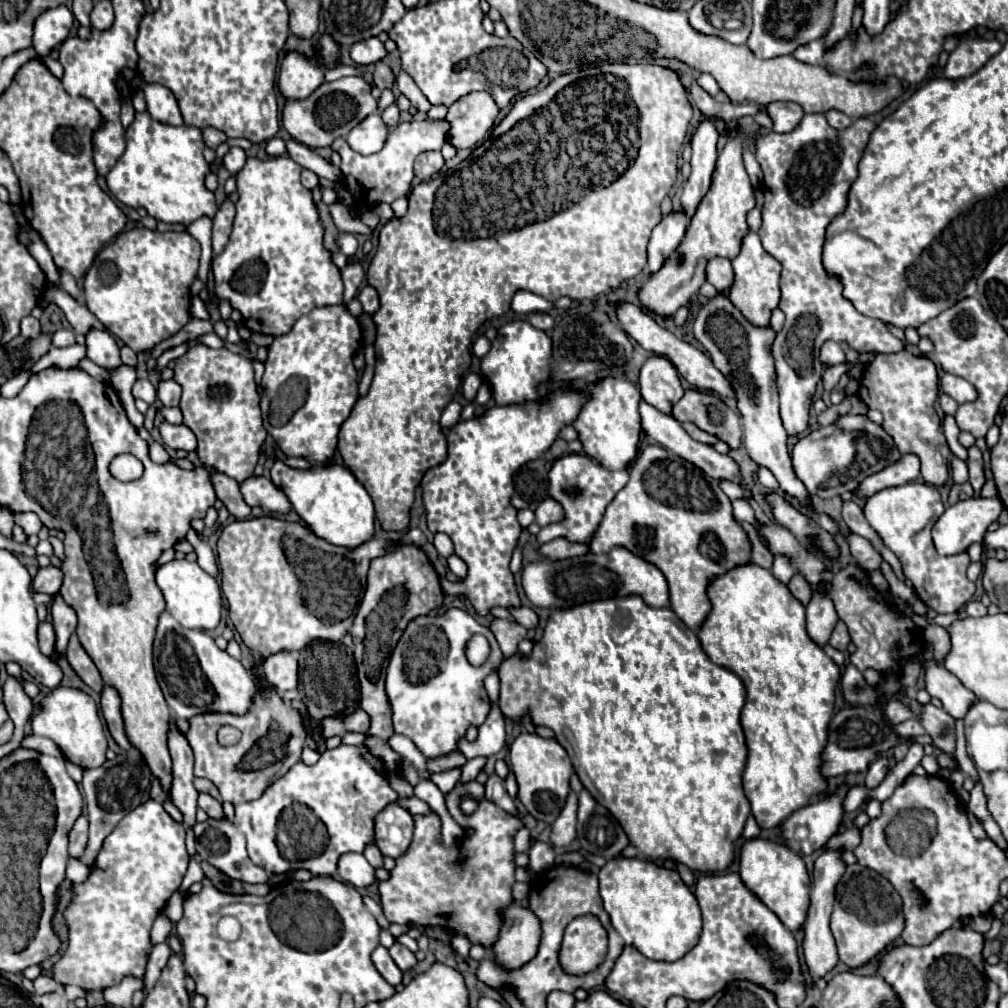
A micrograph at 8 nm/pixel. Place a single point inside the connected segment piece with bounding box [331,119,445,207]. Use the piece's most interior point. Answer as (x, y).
(382, 177)

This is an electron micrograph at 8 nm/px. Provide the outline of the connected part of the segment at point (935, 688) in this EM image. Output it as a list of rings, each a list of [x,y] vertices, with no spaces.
[[[925,659],[921,665],[925,667],[925,689],[929,695],[937,697],[951,717],[961,719],[975,699],[973,691],[963,687],[963,683],[937,659]]]

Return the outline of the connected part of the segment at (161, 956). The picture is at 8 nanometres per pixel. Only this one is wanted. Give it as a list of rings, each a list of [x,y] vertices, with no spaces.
[[[157,943],[151,951],[151,957],[149,957],[149,963],[147,963],[147,973],[145,973],[145,989],[149,991],[155,981],[159,979],[161,975],[161,969],[167,965],[167,959],[171,957],[171,949],[167,943]]]

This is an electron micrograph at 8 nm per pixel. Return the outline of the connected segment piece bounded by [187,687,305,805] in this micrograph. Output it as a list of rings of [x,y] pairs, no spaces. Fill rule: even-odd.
[[[269,687],[267,693],[253,701],[253,709],[245,717],[233,717],[223,713],[203,713],[191,717],[191,729],[187,731],[189,745],[195,753],[195,777],[205,777],[215,783],[221,799],[227,803],[255,801],[261,793],[279,777],[283,777],[299,759],[305,741],[305,727],[301,723],[299,711],[287,707],[277,691]],[[221,725],[237,727],[243,737],[233,747],[221,747],[217,743],[217,729]],[[279,729],[279,735],[273,731]]]

